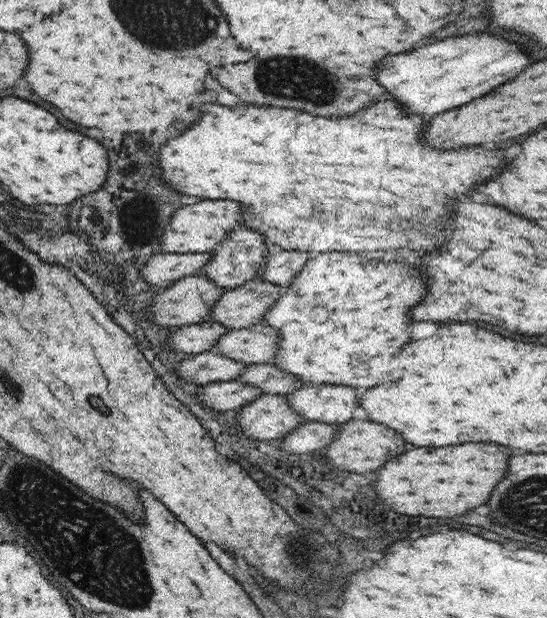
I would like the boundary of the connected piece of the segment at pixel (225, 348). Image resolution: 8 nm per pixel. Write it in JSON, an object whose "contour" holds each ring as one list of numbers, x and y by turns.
{"contour":[[253,324,247,328,230,329,219,337,211,352,246,365,267,364,272,362,279,341,274,328]]}

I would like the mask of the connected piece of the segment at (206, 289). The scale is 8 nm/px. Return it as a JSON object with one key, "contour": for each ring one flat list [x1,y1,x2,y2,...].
{"contour":[[198,274,184,277,175,281,171,286,167,286,163,292,157,293,151,305,149,318,152,323,169,328,199,324,208,320,211,307,215,304,216,298,221,296,224,291,225,288,217,286,207,278,201,278]]}

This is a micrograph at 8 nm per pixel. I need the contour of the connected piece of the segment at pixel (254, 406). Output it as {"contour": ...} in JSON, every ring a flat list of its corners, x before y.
{"contour":[[261,394,238,408,233,430,241,430,258,440,279,439,297,428,303,420,288,404,285,395]]}

